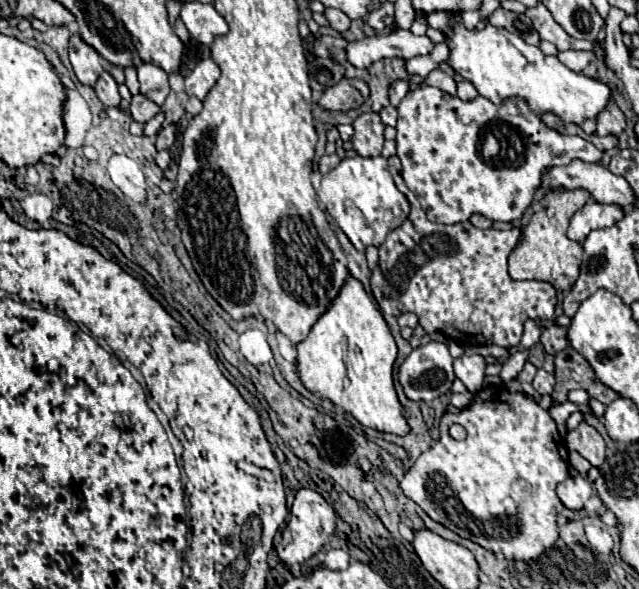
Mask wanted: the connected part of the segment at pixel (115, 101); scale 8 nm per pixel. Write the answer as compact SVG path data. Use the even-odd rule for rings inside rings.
M104 72L104 74L98 78L94 90L96 90L100 102L102 102L106 108L120 108L122 98L120 98L120 94L118 94L118 84L114 82L114 78L112 78L108 72Z

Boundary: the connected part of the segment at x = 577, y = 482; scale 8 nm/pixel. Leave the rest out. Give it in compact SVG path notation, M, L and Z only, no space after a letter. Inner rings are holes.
M578 476L578 478L566 478L562 484L558 484L556 488L558 498L562 500L562 504L570 510L582 510L584 502L592 496L592 484Z

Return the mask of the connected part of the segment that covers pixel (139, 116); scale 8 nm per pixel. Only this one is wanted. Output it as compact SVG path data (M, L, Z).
M138 94L138 96L132 96L132 102L130 102L130 114L136 122L148 122L150 118L154 118L156 114L160 112L160 106L156 106L152 100L148 100L146 96Z

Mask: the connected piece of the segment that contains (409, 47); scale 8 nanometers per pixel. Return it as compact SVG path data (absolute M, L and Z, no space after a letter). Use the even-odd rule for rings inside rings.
M396 30L392 34L376 34L358 42L348 42L346 56L356 68L368 68L380 58L402 58L410 60L416 56L426 56L434 48L428 36L416 36L410 30Z

